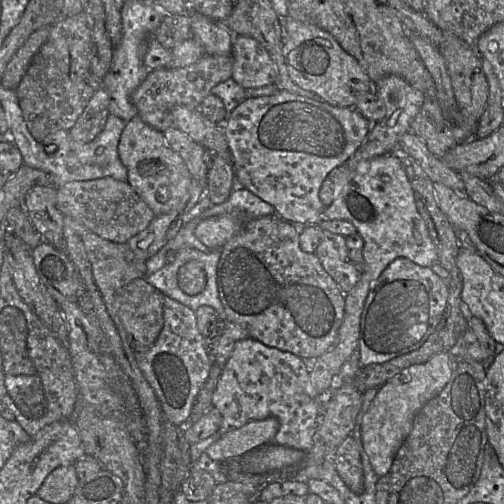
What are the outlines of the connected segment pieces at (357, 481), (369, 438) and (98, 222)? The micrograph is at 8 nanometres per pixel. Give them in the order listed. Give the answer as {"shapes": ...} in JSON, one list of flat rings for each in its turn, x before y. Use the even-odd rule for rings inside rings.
{"shapes":[[[351,436,346,437,332,453,332,461,348,488,355,494,362,494,364,474,361,455]],[[448,352,435,354,425,363,412,365,383,384,361,422,361,440,374,472,386,475,394,457,412,430,415,415,432,398,437,396,451,378]],[[104,177,87,181,72,181,57,189,57,208,103,239,127,243,147,228,155,214,127,181]]]}

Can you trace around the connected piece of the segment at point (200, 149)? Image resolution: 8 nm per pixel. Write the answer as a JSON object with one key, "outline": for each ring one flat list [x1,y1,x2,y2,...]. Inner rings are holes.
{"outline":[[170,127,163,132,168,146,183,159,193,179,207,179,212,154,186,133]]}

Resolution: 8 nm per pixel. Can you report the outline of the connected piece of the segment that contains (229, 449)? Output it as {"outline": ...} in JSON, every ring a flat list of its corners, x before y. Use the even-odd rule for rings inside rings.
{"outline":[[275,417,249,421,223,434,205,453,212,461,219,463,237,461,247,452,272,444,279,427,279,421]]}

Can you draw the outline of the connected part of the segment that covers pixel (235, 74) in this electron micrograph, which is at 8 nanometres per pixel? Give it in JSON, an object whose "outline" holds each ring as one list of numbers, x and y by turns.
{"outline":[[234,36,232,79,245,90,273,85,278,76,275,62,254,38]]}

